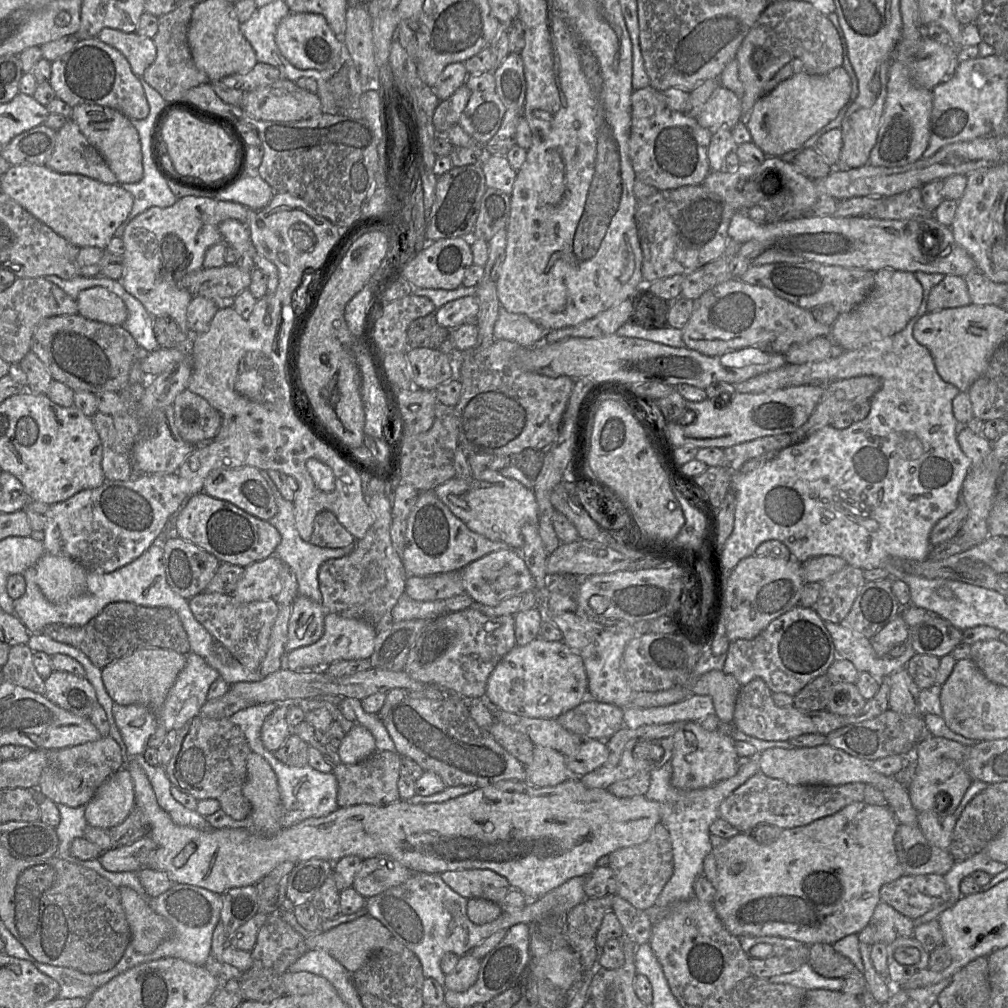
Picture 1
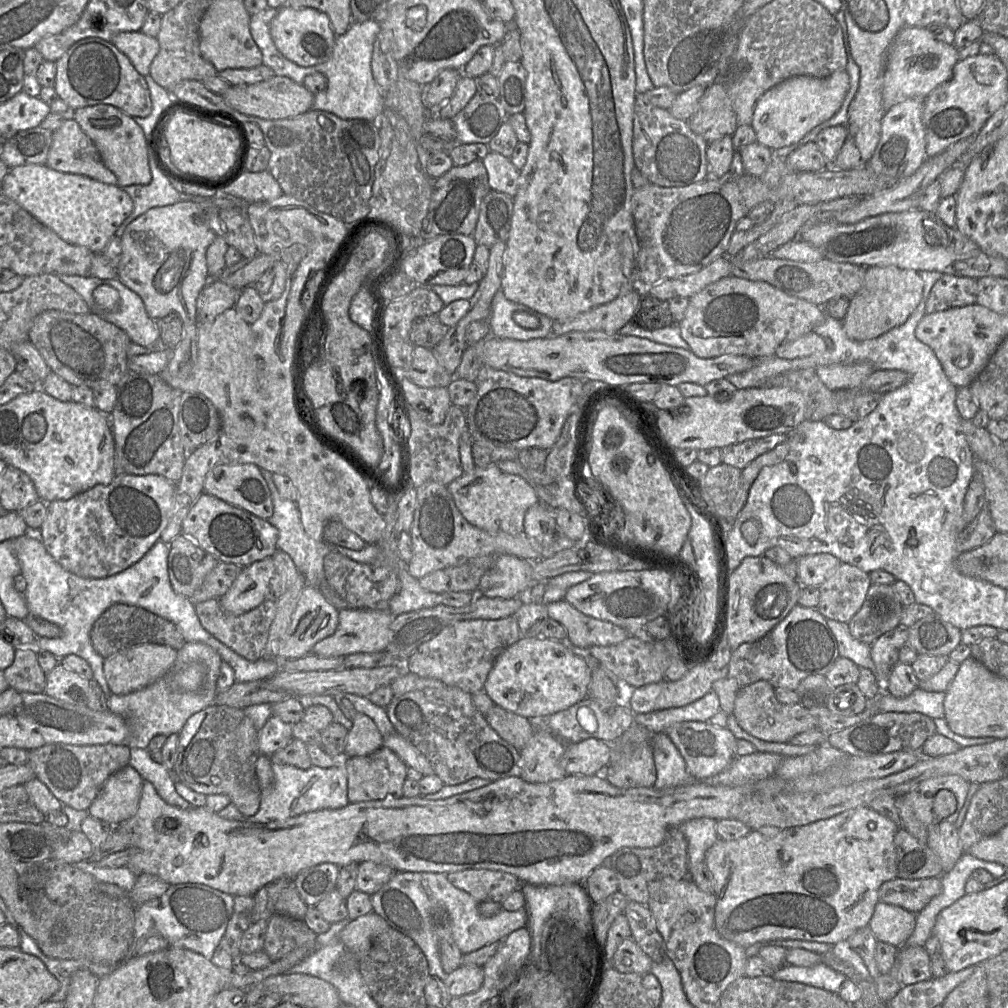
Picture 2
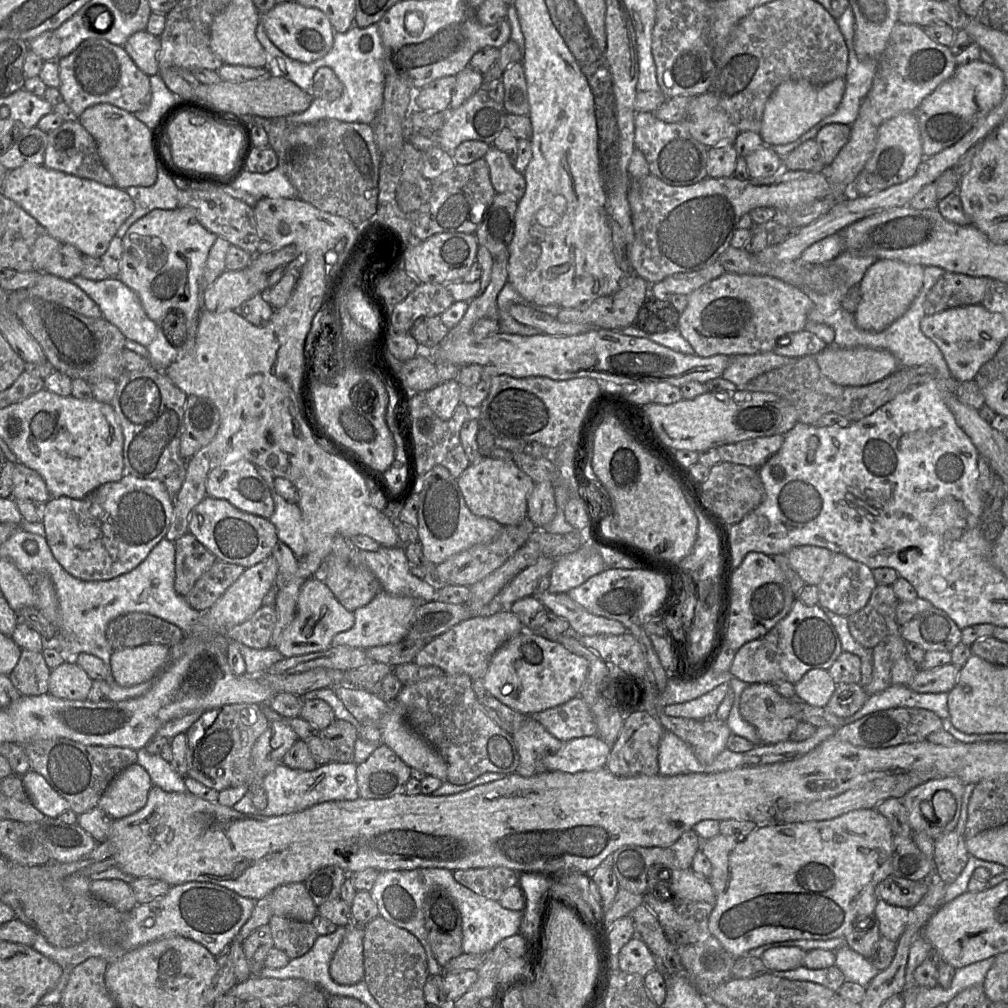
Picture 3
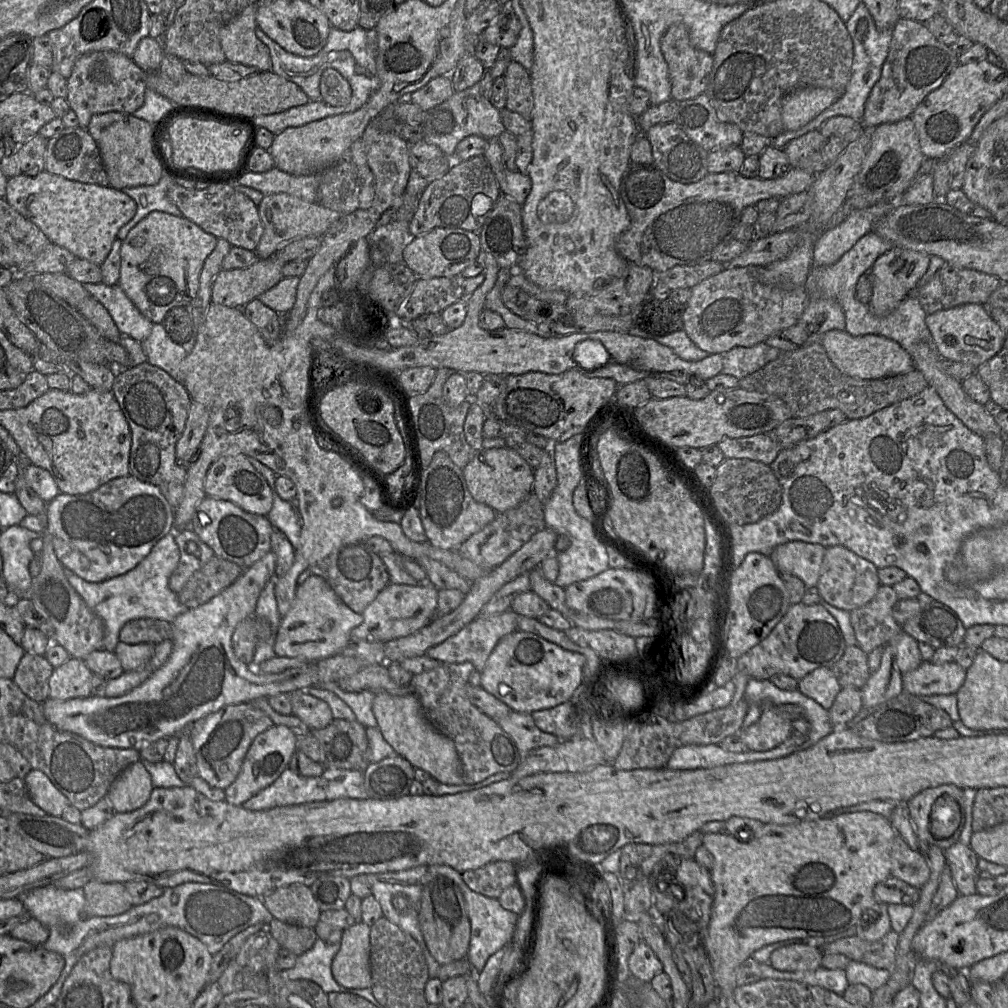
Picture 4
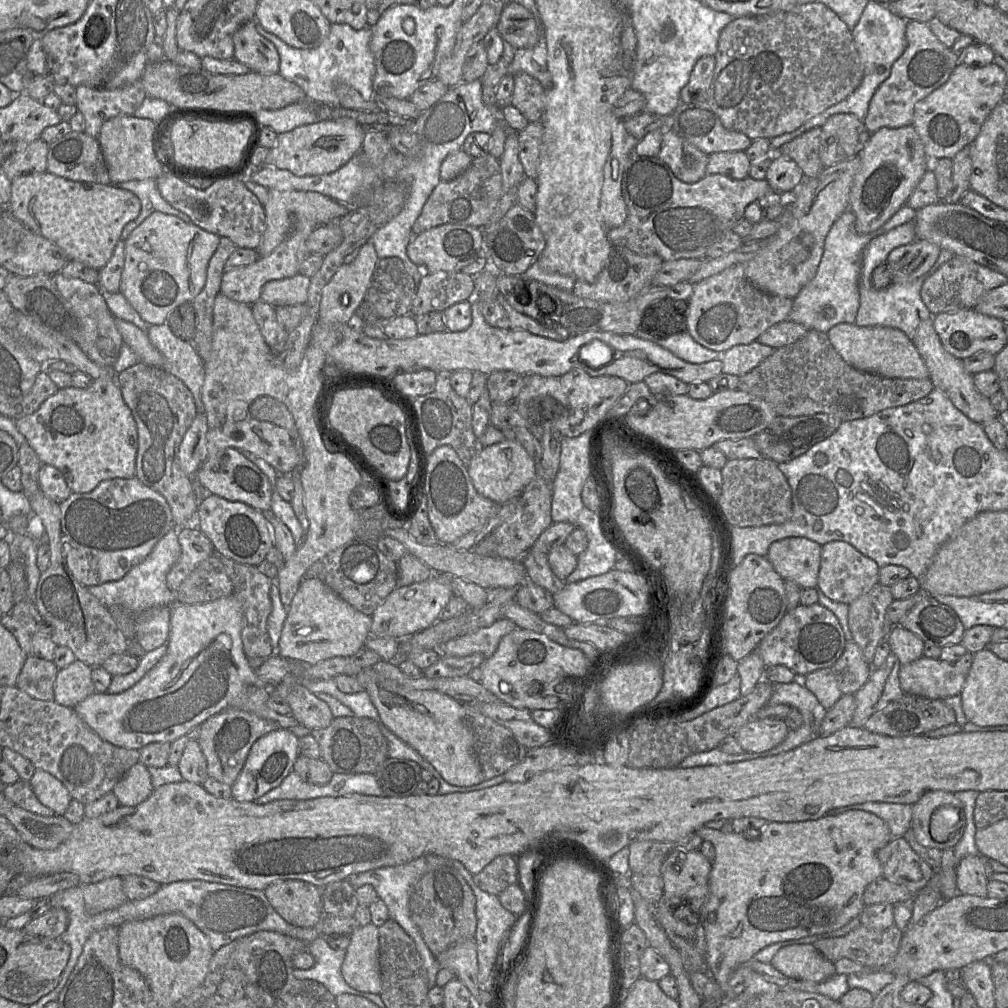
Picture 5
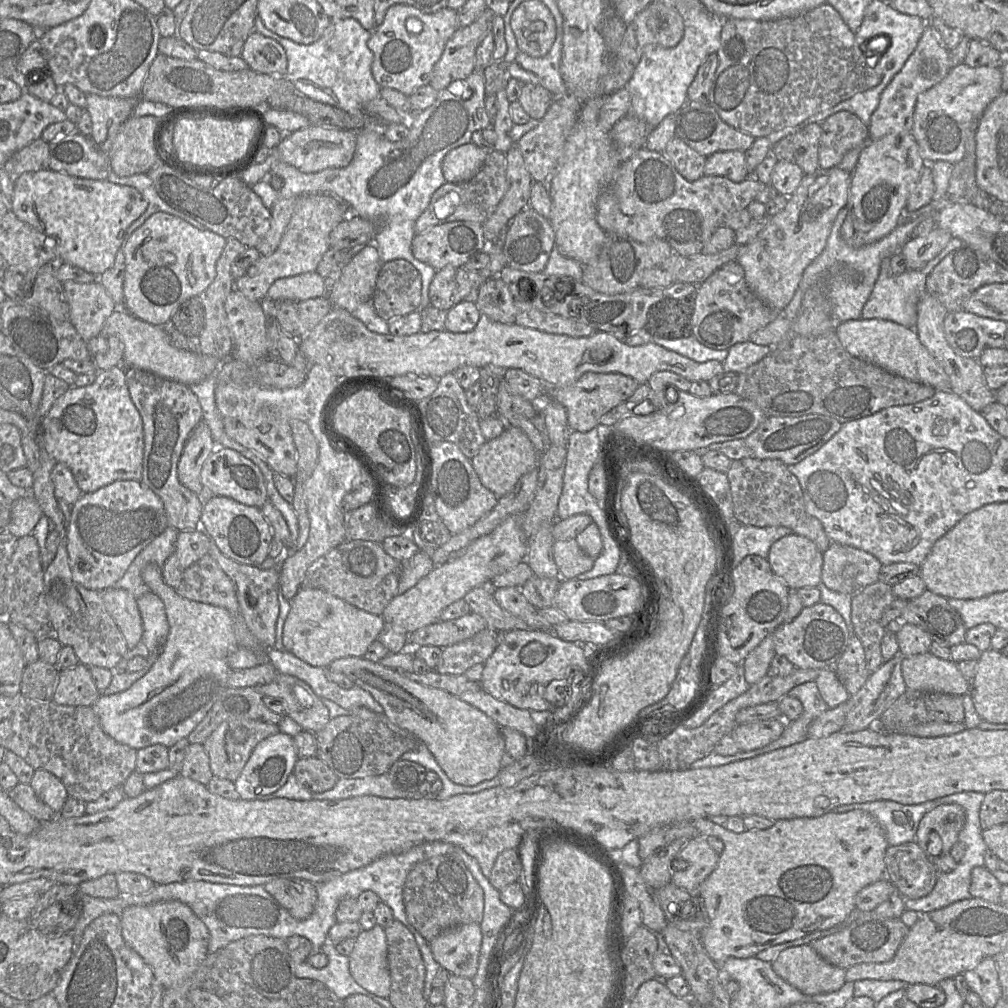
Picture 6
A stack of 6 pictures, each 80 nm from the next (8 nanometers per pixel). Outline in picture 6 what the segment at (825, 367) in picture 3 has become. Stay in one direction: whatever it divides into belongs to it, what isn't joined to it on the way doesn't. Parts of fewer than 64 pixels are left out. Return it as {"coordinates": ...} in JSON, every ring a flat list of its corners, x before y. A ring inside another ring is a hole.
{"coordinates":[[859,318,837,325,834,331,850,355,873,363,907,380,930,385,936,390,948,389,948,376,941,365,921,344,914,329,892,321]]}

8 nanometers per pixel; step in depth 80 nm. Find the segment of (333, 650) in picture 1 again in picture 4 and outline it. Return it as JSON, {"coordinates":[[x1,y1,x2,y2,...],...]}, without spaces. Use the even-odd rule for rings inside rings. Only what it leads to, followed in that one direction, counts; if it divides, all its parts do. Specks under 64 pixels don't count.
{"coordinates":[[429,582,415,586,389,583,363,611,363,622,351,631,351,642,386,643,414,634,436,616,438,592]]}

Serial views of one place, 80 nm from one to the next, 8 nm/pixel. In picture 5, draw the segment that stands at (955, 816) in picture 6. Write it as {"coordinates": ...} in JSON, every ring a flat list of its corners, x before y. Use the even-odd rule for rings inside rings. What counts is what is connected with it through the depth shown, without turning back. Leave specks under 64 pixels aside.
{"coordinates":[[945,790,927,791,913,804,911,829,916,840,931,848,939,850,953,849,962,838,966,826,963,803,952,792],[942,805,951,805,960,811,960,828,956,831,953,839,946,842,936,841,930,833,930,822,933,812]]}

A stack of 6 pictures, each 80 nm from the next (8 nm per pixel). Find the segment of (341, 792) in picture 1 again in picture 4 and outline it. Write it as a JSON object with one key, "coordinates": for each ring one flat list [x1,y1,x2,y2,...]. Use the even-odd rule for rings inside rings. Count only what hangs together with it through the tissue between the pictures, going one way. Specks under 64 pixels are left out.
{"coordinates":[[401,756,370,763,363,771,364,787,369,798,395,799,409,794,415,768]]}

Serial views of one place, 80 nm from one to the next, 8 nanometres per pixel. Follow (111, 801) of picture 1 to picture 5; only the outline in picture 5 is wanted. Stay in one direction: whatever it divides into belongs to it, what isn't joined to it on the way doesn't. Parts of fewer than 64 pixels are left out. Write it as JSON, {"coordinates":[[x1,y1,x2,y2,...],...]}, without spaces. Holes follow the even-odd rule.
{"coordinates":[[137,762,117,782,112,792,118,798,119,805,136,806,149,798,153,790,147,767]]}

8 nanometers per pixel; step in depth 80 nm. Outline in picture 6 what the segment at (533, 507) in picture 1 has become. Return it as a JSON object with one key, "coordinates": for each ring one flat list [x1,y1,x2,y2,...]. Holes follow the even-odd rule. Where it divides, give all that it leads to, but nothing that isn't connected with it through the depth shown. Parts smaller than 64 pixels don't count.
{"coordinates":[[510,427,500,436,486,441,471,463,481,483,501,498,510,493,524,475,538,467,539,455,522,430]]}

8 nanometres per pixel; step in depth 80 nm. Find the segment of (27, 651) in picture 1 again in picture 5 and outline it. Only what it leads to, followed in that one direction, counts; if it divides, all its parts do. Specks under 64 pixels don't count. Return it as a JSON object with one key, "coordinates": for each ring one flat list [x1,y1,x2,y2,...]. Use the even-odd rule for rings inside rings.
{"coordinates":[[27,655,16,686,33,698,53,700,53,687,58,670,52,661]]}

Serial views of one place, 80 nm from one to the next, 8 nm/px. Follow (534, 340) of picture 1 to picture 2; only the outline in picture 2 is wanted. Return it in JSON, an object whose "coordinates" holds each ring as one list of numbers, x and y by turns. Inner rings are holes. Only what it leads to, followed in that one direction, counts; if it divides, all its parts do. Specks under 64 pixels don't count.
{"coordinates":[[501,289,493,297,488,324,491,335,497,338,521,341,546,338,550,335,552,323,553,320,549,317,539,314,525,305,508,300],[516,312,526,312,537,317,540,326,536,329,519,326,513,319,513,314]]}

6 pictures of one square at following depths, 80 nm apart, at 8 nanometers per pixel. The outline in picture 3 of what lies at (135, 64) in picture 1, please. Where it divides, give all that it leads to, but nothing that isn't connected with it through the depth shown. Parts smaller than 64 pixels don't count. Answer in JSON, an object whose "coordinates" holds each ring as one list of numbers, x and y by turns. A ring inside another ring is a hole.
{"coordinates":[[138,31,132,34,123,45,137,67,146,75,159,74,157,55,160,50,159,37,147,31]]}

